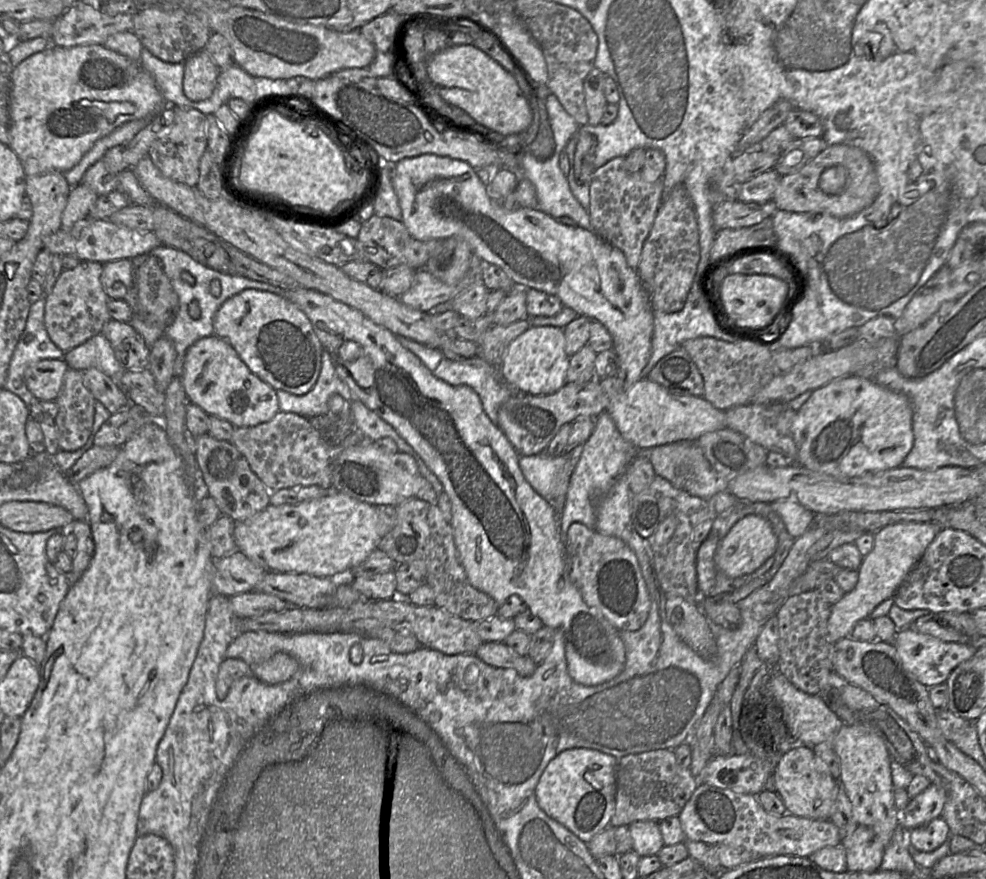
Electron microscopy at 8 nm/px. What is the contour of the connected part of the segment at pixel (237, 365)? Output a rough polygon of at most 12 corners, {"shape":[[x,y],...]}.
{"shape":[[226,340],[186,352],[192,404],[234,427],[279,410],[276,390]]}

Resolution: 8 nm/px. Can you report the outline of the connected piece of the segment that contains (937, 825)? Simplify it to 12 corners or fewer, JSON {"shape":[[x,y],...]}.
{"shape":[[941,817],[907,831],[909,845],[934,851],[947,841]]}

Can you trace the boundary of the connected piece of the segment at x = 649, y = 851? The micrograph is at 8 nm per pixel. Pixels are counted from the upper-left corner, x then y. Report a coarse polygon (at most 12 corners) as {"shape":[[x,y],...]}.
{"shape":[[635,821],[628,828],[632,851],[656,855],[664,846],[658,821]]}

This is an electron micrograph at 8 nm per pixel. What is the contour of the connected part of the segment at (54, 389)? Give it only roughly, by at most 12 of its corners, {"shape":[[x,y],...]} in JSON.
{"shape":[[65,359],[38,361],[25,372],[39,401],[54,401],[68,368]]}

